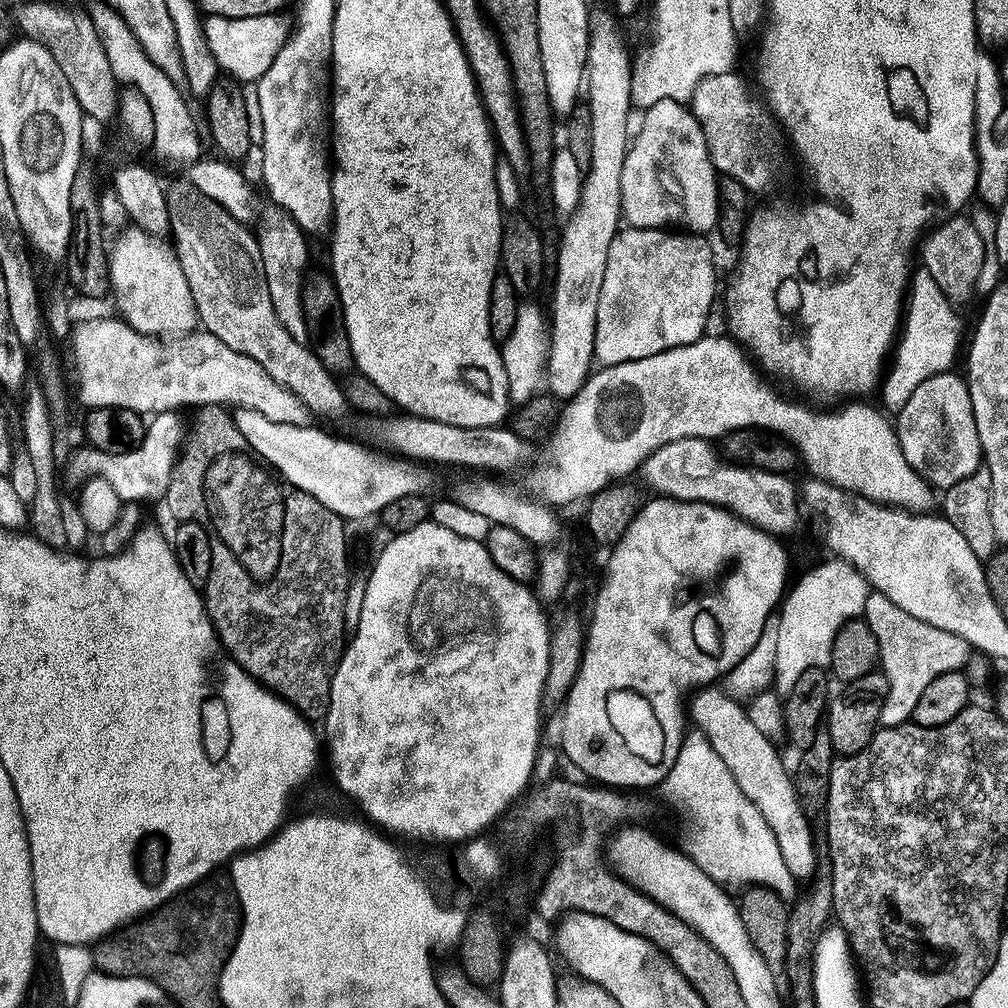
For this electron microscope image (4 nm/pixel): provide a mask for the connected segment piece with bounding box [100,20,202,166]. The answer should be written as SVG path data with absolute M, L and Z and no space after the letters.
M114 20L110 28L101 29L100 35L113 71L121 81L129 80L132 83L129 85L142 93L146 102L150 102L150 110L154 114L154 149L156 148L157 154L165 156L168 160L177 160L182 166L195 164L202 156L200 138L196 134L192 116L180 97L178 86L162 69L154 66L152 59L141 50L140 43L134 38L131 30L121 21Z

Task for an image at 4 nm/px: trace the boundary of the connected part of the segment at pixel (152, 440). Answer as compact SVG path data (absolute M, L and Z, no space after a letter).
M175 411L157 412L147 421L146 431L144 434L144 443L138 445L133 452L126 454L106 454L105 451L98 451L96 448L89 448L82 446L77 453L76 451L71 455L66 468L70 470L70 476L77 482L83 482L88 479L99 478L110 484L114 492L118 494L122 502L127 503L143 503L152 492L152 476L151 472L160 472L164 467L167 469L170 462L177 459L178 453L181 451L184 438L186 435L186 424L178 418L179 415Z

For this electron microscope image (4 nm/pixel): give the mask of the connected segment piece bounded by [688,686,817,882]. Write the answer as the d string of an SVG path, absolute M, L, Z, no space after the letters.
M706 686L693 695L688 702L691 723L693 720L693 725L703 731L730 774L734 774L734 782L738 782L742 794L746 794L766 818L790 874L797 881L807 881L816 870L817 845L812 844L811 823L796 799L793 777L784 773L784 764L773 739L760 733L750 720L747 709L721 687Z

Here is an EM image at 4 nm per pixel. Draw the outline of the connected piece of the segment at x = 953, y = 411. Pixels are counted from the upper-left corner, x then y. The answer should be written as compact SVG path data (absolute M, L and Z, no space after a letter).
M955 371L936 372L919 381L909 396L903 397L900 413L894 416L896 437L902 454L912 469L933 489L946 490L974 474L981 467L982 453L978 426L974 422L974 406L970 402L968 381L963 375L955 376Z

